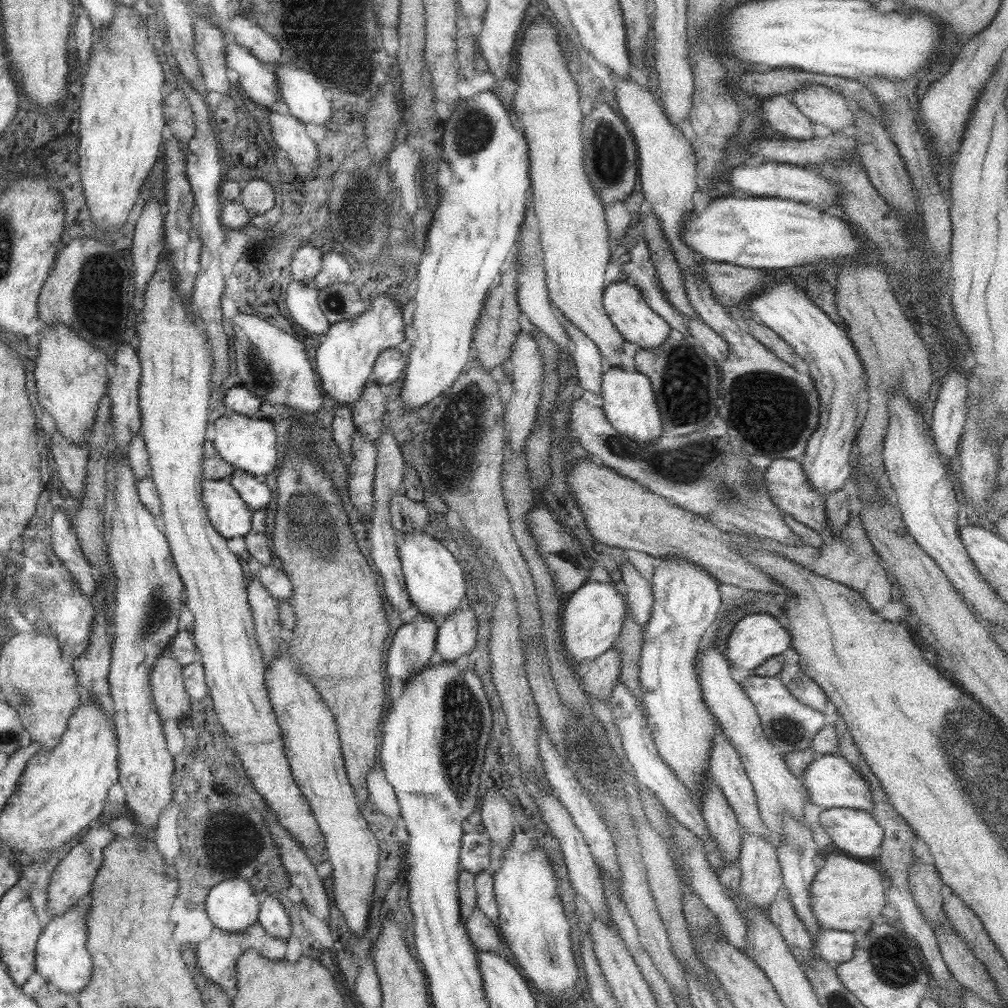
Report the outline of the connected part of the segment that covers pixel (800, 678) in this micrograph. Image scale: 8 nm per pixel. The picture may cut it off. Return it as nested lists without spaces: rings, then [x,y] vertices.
[[[799,663],[783,665],[776,677],[785,685],[789,694],[801,704],[817,712],[824,711],[825,693],[818,687],[818,684],[803,674]]]

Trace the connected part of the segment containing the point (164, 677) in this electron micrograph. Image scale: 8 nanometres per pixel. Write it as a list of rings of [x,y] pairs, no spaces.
[[[170,644],[157,657],[149,673],[150,695],[159,720],[177,721],[188,714],[190,698],[185,692],[181,676],[182,666],[177,664],[170,654]]]

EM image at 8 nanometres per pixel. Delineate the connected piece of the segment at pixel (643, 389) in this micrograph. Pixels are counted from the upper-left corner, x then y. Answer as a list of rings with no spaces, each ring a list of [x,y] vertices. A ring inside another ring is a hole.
[[[607,367],[601,375],[600,397],[605,419],[621,436],[625,435],[638,448],[648,445],[656,436],[666,432],[661,426],[659,410],[655,406],[655,398],[648,376],[637,371],[628,371],[621,367]]]

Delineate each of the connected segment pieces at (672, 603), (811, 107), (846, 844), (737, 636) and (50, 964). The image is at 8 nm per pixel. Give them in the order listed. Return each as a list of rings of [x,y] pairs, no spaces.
[[[661,558],[665,559],[663,565],[653,569],[650,577],[650,593],[652,603],[647,622],[642,630],[641,650],[638,656],[638,688],[640,688],[640,704],[644,710],[644,717],[651,731],[651,739],[655,745],[657,755],[661,757],[667,769],[675,779],[679,779],[681,785],[687,789],[695,807],[700,809],[701,817],[705,821],[705,827],[709,836],[716,842],[716,849],[722,858],[728,864],[735,864],[738,861],[738,852],[740,849],[740,829],[735,821],[733,811],[729,809],[724,801],[725,797],[721,795],[719,789],[707,770],[707,761],[711,755],[711,741],[718,733],[718,725],[714,717],[708,711],[702,692],[700,691],[700,682],[693,673],[693,658],[699,651],[699,640],[701,635],[709,624],[715,620],[719,612],[720,596],[717,592],[717,582],[711,578],[702,568],[691,564],[682,558]]]
[[[807,84],[791,91],[793,104],[812,123],[825,125],[831,132],[851,126],[853,113],[839,93],[823,85]]]
[[[829,808],[819,814],[819,826],[831,838],[830,850],[852,858],[877,853],[882,830],[868,814],[853,808]]]
[[[749,613],[733,624],[727,635],[724,655],[730,668],[753,670],[768,658],[782,653],[789,645],[790,636],[787,629],[779,624],[773,615]]]
[[[89,898],[77,901],[65,912],[51,917],[49,922],[41,929],[34,946],[34,970],[45,977],[46,984],[52,991],[75,994],[80,988],[88,983],[91,972],[90,954],[86,949],[87,927],[85,926],[86,914],[88,913]]]

